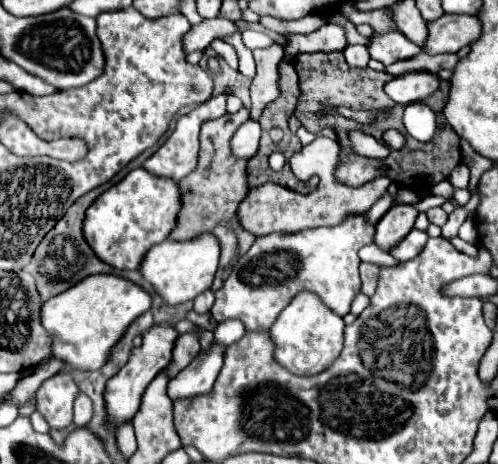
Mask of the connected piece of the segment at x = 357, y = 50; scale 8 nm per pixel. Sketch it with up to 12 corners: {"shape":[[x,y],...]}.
{"shape":[[347,46],[347,64],[365,68],[369,52],[365,46]]}

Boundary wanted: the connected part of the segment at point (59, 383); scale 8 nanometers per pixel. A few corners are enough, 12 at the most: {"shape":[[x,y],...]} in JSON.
{"shape":[[71,370],[45,380],[37,412],[51,430],[73,428],[79,392]]}

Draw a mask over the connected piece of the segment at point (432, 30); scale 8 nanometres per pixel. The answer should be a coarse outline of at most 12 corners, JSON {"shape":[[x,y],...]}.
{"shape":[[477,16],[427,22],[427,54],[457,52],[481,34]]}

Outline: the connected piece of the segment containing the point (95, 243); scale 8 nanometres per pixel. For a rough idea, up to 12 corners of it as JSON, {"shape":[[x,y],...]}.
{"shape":[[135,168],[87,208],[83,238],[137,270],[175,228],[177,182]]}

